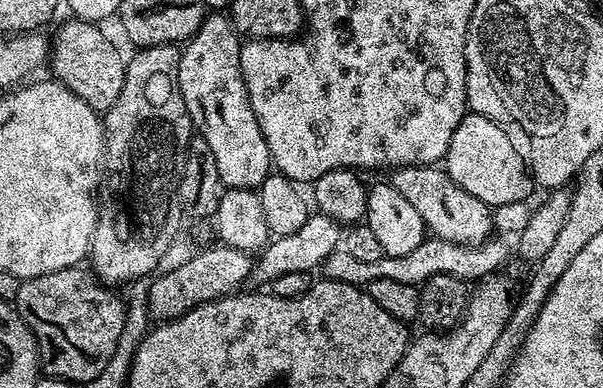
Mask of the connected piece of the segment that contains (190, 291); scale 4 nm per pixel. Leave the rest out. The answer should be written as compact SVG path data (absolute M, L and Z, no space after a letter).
M213 244L207 250L194 252L186 264L166 273L159 273L149 283L149 317L154 320L178 318L184 312L217 298L227 298L235 293L243 281L249 279L255 259L245 250Z

